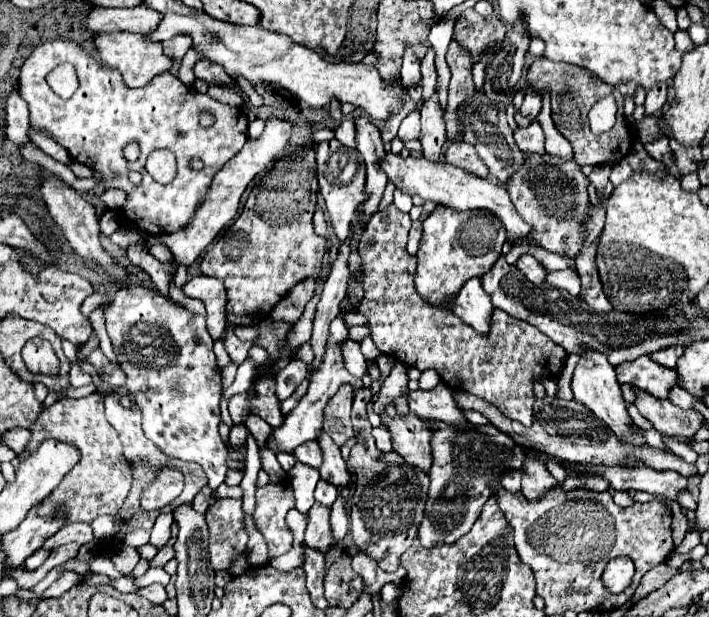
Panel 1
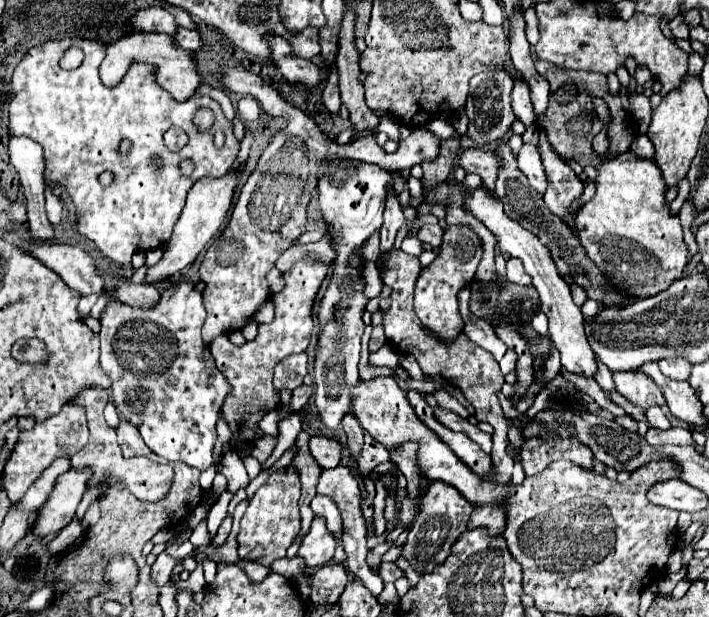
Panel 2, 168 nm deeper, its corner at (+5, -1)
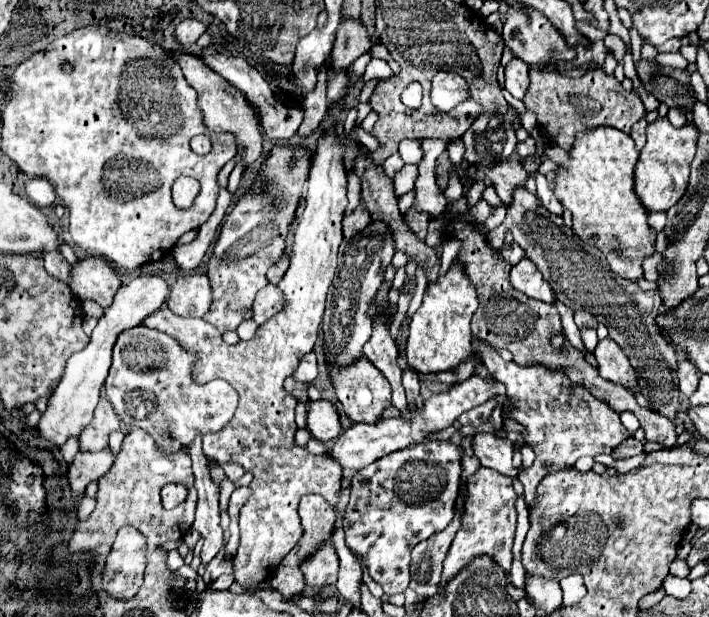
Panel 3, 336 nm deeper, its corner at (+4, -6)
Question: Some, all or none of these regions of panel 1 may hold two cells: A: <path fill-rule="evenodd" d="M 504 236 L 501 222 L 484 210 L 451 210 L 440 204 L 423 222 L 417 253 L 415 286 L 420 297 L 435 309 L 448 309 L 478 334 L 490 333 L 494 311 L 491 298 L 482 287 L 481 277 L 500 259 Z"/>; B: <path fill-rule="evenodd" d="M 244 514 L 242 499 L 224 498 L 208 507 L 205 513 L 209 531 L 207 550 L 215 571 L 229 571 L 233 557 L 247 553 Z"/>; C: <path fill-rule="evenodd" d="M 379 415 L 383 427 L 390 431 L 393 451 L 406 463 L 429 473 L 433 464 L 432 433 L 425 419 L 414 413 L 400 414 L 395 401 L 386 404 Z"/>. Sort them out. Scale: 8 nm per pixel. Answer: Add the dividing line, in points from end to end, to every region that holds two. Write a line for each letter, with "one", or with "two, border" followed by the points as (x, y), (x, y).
A: two, border (480, 277), (474, 276), (461, 286), (452, 298), (451, 309)
B: one
C: one

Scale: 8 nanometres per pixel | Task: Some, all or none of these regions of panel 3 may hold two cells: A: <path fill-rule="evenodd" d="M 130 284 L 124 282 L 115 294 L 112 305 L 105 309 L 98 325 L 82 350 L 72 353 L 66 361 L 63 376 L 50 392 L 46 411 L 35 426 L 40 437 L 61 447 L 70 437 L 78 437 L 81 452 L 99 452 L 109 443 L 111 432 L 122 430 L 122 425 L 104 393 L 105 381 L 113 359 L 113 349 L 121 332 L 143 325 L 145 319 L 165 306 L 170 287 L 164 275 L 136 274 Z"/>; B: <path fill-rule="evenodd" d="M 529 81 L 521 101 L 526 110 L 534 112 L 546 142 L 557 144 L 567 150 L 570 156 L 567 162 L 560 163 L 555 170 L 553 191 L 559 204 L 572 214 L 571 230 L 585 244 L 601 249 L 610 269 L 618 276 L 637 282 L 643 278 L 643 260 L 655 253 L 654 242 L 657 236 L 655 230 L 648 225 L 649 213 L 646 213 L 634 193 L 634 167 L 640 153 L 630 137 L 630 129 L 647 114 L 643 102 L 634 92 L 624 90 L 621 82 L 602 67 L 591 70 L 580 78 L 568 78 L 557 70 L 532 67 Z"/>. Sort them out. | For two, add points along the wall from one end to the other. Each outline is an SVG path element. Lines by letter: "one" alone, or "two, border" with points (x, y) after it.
A: two, border (103, 392), (98, 397), (91, 419), (81, 430), (78, 437)
B: two, border (629, 135), (610, 125), (597, 125), (591, 129), (580, 131), (573, 138), (569, 151)

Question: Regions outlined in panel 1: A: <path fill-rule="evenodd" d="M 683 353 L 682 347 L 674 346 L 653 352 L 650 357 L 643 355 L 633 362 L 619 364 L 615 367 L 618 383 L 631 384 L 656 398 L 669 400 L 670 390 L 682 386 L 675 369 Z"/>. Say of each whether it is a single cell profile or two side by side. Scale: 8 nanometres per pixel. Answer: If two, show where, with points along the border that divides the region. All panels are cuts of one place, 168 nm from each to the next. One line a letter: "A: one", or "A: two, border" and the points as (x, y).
A: two, border (648, 357), (661, 365), (674, 369)

